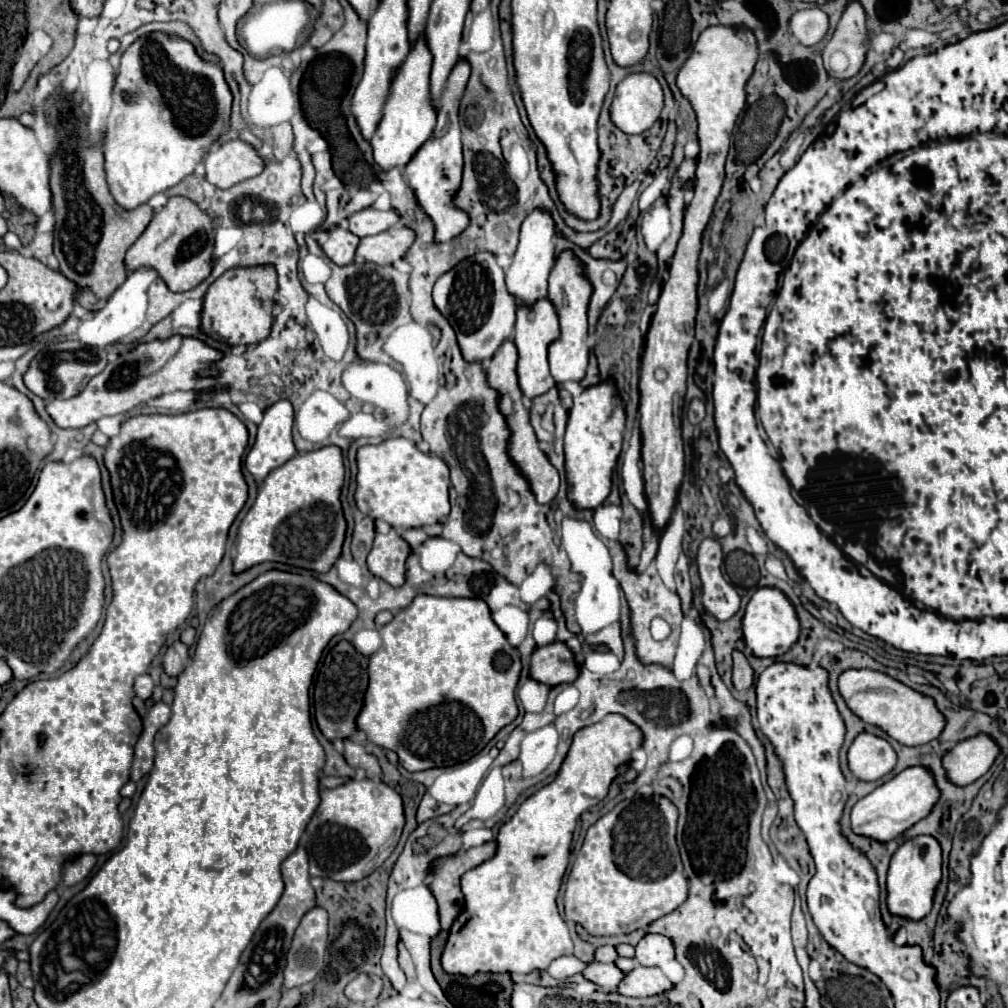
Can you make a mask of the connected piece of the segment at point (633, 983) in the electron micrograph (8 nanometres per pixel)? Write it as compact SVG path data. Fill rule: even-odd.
M637 964L633 972L625 974L617 992L623 996L645 998L645 996L657 996L669 992L673 988L675 984L659 968L645 968Z

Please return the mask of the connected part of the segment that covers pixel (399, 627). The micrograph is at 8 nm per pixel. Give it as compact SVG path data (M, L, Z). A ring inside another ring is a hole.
M417 596L411 606L401 610L389 624L379 628L379 634L383 638L383 646L371 654L369 658L369 688L365 694L365 706L361 714L357 716L357 726L367 734L369 742L383 746L385 750L393 750L399 756L399 762L403 764L405 770L409 772L419 772L419 770L429 770L429 768L439 768L439 766L453 766L459 762L465 762L479 754L489 740L507 724L511 724L519 710L515 704L515 688L521 676L521 656L519 650L513 648L507 640L507 636L499 630L499 626L493 622L489 606L481 598L461 598L461 597L440 597L440 596Z

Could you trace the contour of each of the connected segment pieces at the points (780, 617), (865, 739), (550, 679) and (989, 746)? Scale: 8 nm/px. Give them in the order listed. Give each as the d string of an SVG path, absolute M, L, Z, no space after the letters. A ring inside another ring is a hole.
M759 588L749 600L743 616L743 636L747 648L751 648L755 656L783 656L799 640L799 634L799 616L789 598L779 588Z
M863 732L855 738L849 752L849 768L859 780L879 780L889 774L897 764L897 754L893 746L875 734Z
M565 642L541 646L531 656L531 678L537 682L559 686L571 684L579 676L579 664L573 650Z
M977 734L957 742L945 756L943 766L947 768L949 780L957 786L967 786L979 780L995 762L1001 748L989 734Z

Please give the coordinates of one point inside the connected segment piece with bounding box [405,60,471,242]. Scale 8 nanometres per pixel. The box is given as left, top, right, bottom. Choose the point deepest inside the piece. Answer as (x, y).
(435, 173)

